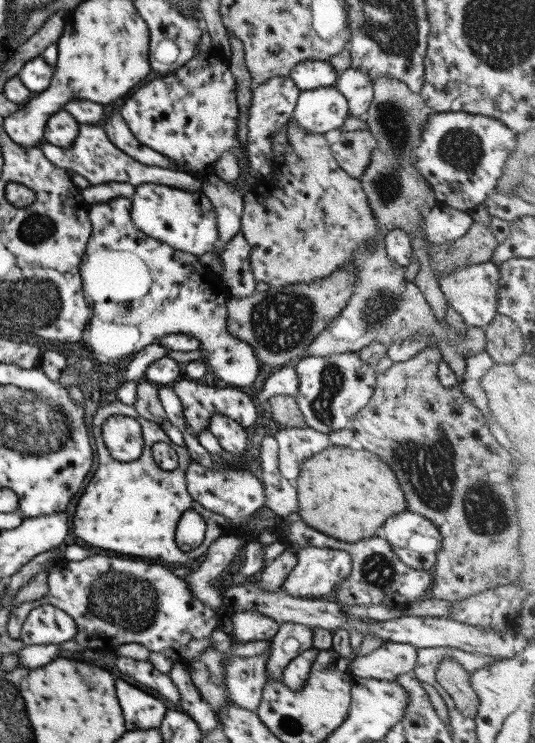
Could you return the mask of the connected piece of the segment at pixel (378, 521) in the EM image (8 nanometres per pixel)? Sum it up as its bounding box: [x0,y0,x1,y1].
[295,446,405,542]

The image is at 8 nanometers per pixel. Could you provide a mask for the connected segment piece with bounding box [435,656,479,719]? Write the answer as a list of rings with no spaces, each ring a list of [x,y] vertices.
[[[444,656],[443,660],[438,662],[435,671],[435,680],[453,699],[457,712],[473,719],[479,706],[479,699],[469,685],[468,676],[462,666],[449,656]]]

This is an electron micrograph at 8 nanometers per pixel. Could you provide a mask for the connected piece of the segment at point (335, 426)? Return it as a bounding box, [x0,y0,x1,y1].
[292,352,376,435]

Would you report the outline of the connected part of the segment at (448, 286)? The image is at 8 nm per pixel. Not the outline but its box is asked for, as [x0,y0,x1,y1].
[436,260,498,328]

